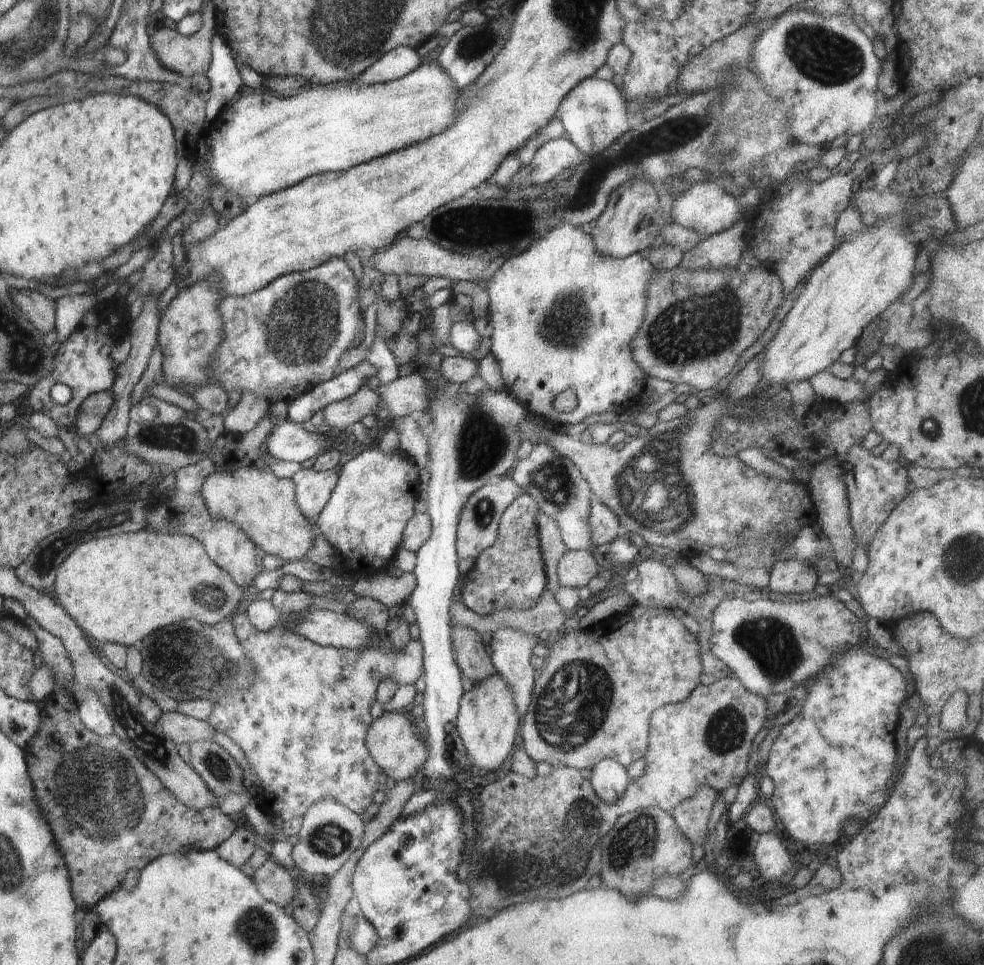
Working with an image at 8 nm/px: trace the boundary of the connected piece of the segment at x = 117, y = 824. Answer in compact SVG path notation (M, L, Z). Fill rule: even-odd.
M30 616L24 624L36 636L42 652L42 665L46 664L53 671L56 681L52 694L44 700L42 730L22 751L28 774L36 784L36 802L42 806L46 818L50 818L50 826L54 826L53 837L72 875L73 897L78 906L91 911L94 905L126 886L126 874L130 874L130 870L142 869L162 855L209 851L230 838L237 828L235 819L226 816L218 807L196 810L182 804L123 739L116 734L96 734L85 726L81 721L80 705L74 698L76 682L72 660L62 639L42 628Z

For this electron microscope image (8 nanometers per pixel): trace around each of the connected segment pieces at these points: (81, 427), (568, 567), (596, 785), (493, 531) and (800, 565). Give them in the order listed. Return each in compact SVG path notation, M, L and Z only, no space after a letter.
M100 391L90 394L85 402L80 406L80 412L72 429L77 431L83 437L92 432L97 432L101 428L102 421L108 416L109 410L114 402L111 391Z
M567 550L557 565L559 584L580 589L586 586L594 576L605 574L606 568L596 555L588 551Z
M604 758L592 770L590 780L596 796L607 805L614 805L622 798L622 786L627 781L625 768L618 761Z
M503 477L490 484L486 483L468 498L460 511L456 525L455 549L458 560L476 559L483 550L496 542L502 513L521 494L522 490L515 484L513 478Z
M782 559L769 570L767 591L810 594L817 584L818 576L815 566L794 559Z

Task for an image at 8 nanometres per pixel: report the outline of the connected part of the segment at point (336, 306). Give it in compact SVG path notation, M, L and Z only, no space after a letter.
M330 257L328 261L324 262L320 266L314 267L307 271L298 271L290 273L276 280L270 282L268 286L247 294L241 297L235 297L234 295L224 295L219 302L219 313L223 320L223 339L218 345L217 354L215 355L215 373L219 378L219 383L222 388L227 392L231 390L242 390L243 392L254 393L255 397L265 398L269 402L269 406L279 400L289 402L290 404L297 396L300 396L303 392L310 390L314 385L330 380L331 377L338 374L339 370L336 370L338 366L338 360L344 352L352 350L354 348L354 342L356 338L364 331L364 321L362 319L362 310L358 303L358 277L355 272L349 267L348 262L342 257Z

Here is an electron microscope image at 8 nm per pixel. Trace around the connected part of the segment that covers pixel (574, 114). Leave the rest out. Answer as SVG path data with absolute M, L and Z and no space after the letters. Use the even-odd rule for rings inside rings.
M592 76L579 82L558 107L566 138L575 144L585 158L602 154L619 136L629 131L634 121L628 116L629 103L618 81L607 81Z

